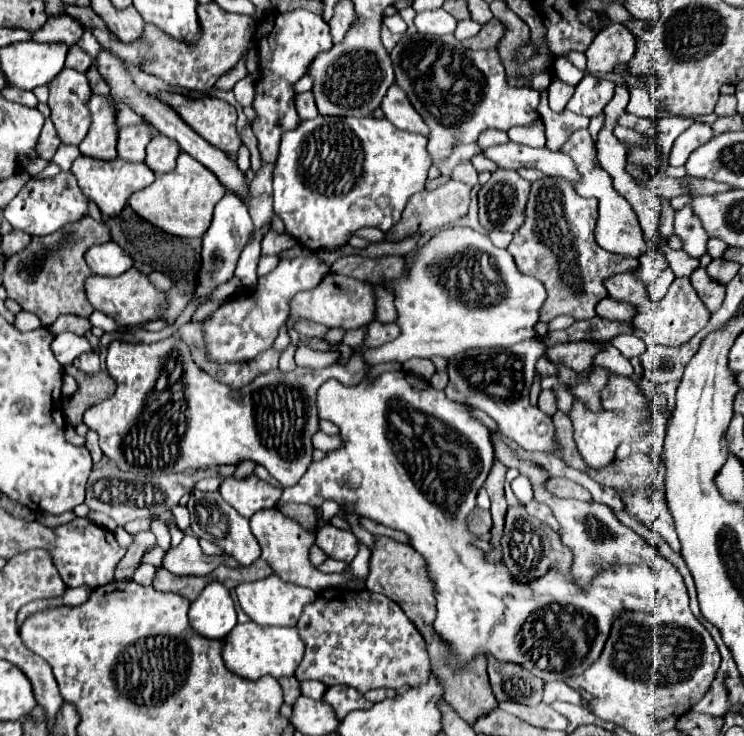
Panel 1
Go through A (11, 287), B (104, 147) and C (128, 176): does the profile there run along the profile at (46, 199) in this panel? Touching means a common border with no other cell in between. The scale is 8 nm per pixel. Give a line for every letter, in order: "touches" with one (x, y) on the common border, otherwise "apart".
A: touches (61, 230)
B: apart
C: touches (79, 185)

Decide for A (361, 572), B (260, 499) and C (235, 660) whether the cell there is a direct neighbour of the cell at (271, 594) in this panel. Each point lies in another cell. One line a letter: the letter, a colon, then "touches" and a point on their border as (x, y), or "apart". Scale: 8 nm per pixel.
A: apart
B: apart
C: touches (270, 626)

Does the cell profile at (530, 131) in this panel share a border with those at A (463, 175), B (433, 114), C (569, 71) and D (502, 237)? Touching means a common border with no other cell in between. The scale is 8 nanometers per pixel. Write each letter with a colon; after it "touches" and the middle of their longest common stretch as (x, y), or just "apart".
A: apart
B: touches (522, 125)
C: apart
D: apart

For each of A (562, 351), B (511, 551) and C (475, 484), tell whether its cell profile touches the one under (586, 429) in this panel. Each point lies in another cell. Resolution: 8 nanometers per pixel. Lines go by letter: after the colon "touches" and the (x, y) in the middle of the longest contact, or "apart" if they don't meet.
A: apart
B: apart
C: apart

